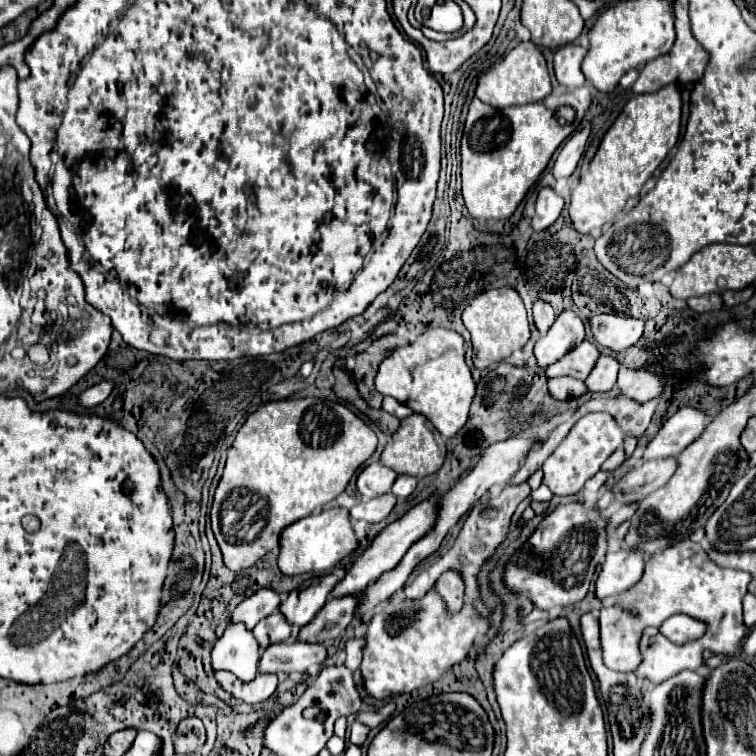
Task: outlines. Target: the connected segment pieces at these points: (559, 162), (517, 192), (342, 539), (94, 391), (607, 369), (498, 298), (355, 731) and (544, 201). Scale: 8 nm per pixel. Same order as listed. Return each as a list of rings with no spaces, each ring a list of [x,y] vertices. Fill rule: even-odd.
[[[585,126],[585,128],[581,128],[579,132],[575,132],[565,142],[565,146],[561,148],[561,152],[559,152],[557,160],[555,160],[555,166],[553,166],[555,178],[563,178],[563,176],[571,176],[573,174],[579,158],[585,152],[585,144],[587,144],[589,134],[591,134],[591,126]]]
[[[587,86],[511,108],[493,108],[473,98],[461,138],[461,182],[469,214],[481,220],[507,220],[547,168],[553,152],[577,130],[589,104]]]
[[[341,506],[323,510],[321,514],[297,520],[283,530],[281,552],[279,552],[279,570],[287,576],[323,572],[323,570],[329,570],[333,564],[337,564],[341,558],[353,554],[357,546],[359,546],[359,542],[351,528],[349,510],[341,508]]]
[[[99,382],[95,386],[91,386],[89,390],[85,390],[81,396],[79,396],[79,402],[81,406],[85,408],[93,408],[93,406],[99,406],[109,394],[113,392],[113,382]]]
[[[599,356],[593,372],[585,380],[587,390],[591,392],[609,392],[617,382],[619,362],[613,356]]]
[[[495,288],[480,292],[463,310],[463,324],[471,332],[473,364],[479,370],[509,358],[515,350],[521,350],[531,336],[523,300],[513,288]]]
[[[353,722],[351,726],[351,744],[357,744],[357,746],[363,746],[363,742],[367,740],[367,734],[369,734],[369,728],[359,724],[359,722]]]
[[[541,188],[539,190],[539,196],[537,196],[537,212],[535,212],[535,216],[533,216],[533,222],[531,222],[531,226],[533,226],[533,230],[537,230],[537,232],[541,232],[541,230],[545,230],[545,228],[549,228],[557,218],[559,218],[559,214],[561,214],[561,210],[563,210],[563,198],[559,196],[559,194],[555,194],[551,188]]]

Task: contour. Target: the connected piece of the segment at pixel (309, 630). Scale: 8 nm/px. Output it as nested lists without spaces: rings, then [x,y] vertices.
[[[351,594],[345,598],[331,598],[323,610],[313,618],[311,624],[303,626],[299,632],[299,640],[327,644],[335,640],[355,618],[359,606],[359,594]]]

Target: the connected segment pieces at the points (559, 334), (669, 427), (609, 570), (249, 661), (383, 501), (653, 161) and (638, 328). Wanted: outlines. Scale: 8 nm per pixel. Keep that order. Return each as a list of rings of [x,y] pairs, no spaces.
[[[563,310],[549,332],[535,344],[537,364],[547,368],[585,340],[585,324],[573,310]]]
[[[681,408],[669,418],[657,436],[647,444],[643,460],[659,456],[677,456],[705,430],[705,414],[693,408]]]
[[[623,548],[615,554],[607,554],[603,570],[595,582],[595,594],[599,600],[613,598],[633,588],[643,576],[643,552]]]
[[[231,624],[211,650],[215,670],[229,670],[237,678],[249,682],[259,672],[261,646],[247,626]]]
[[[389,492],[389,494],[383,494],[383,496],[377,496],[377,498],[373,498],[373,500],[369,500],[367,504],[365,504],[365,514],[363,514],[363,518],[367,520],[367,522],[381,522],[381,520],[385,520],[387,516],[389,516],[389,512],[393,510],[393,506],[395,506],[395,502],[397,502],[397,498]]]
[[[675,84],[653,94],[639,94],[625,104],[571,194],[569,214],[577,232],[589,234],[593,228],[601,228],[625,208],[625,202],[631,196],[641,192],[643,184],[653,176],[679,138],[681,107],[681,92]]]
[[[595,314],[591,318],[591,332],[595,334],[595,340],[615,352],[633,346],[641,338],[643,326],[643,318],[631,318],[623,314]]]

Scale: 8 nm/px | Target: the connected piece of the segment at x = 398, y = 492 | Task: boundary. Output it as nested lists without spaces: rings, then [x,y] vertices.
[[[399,476],[391,488],[391,492],[397,496],[397,498],[407,498],[411,496],[411,492],[415,490],[417,486],[417,480],[413,476]]]

